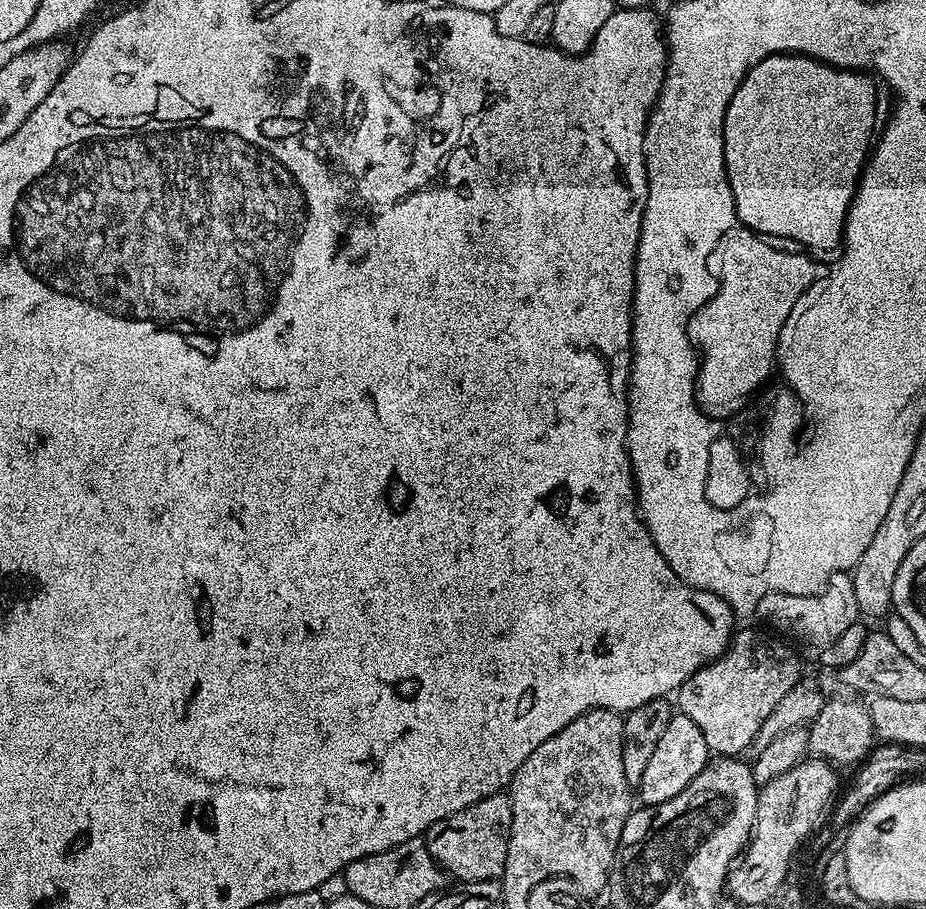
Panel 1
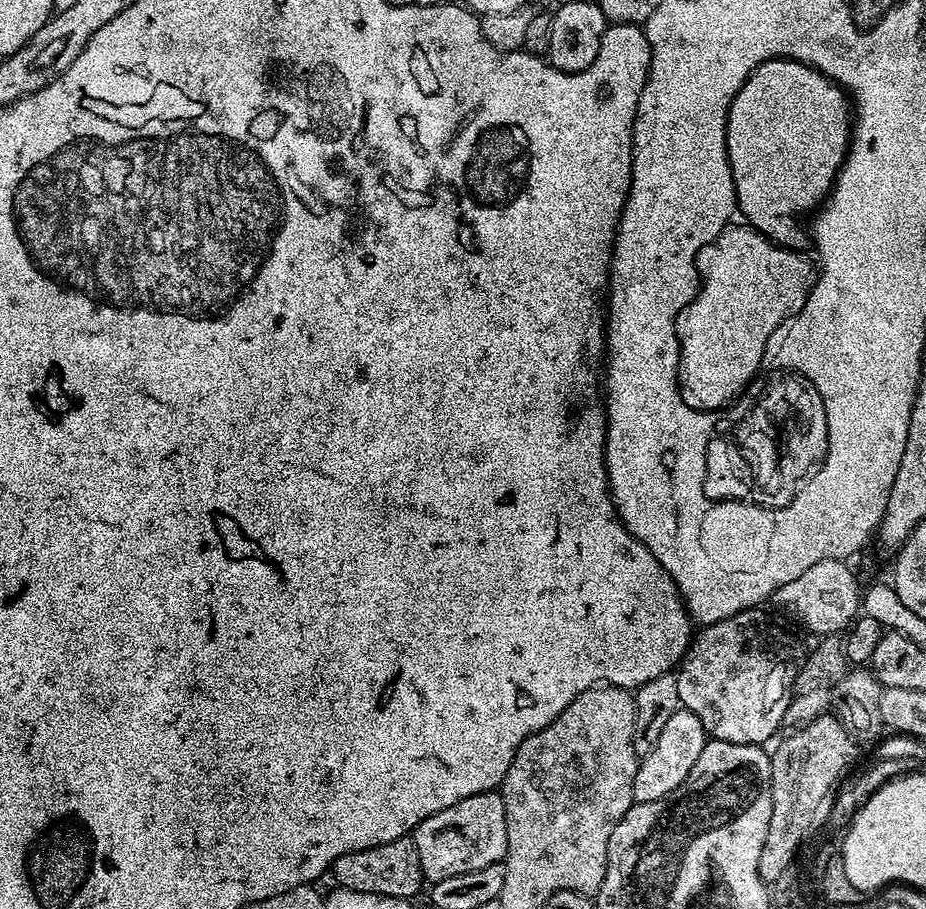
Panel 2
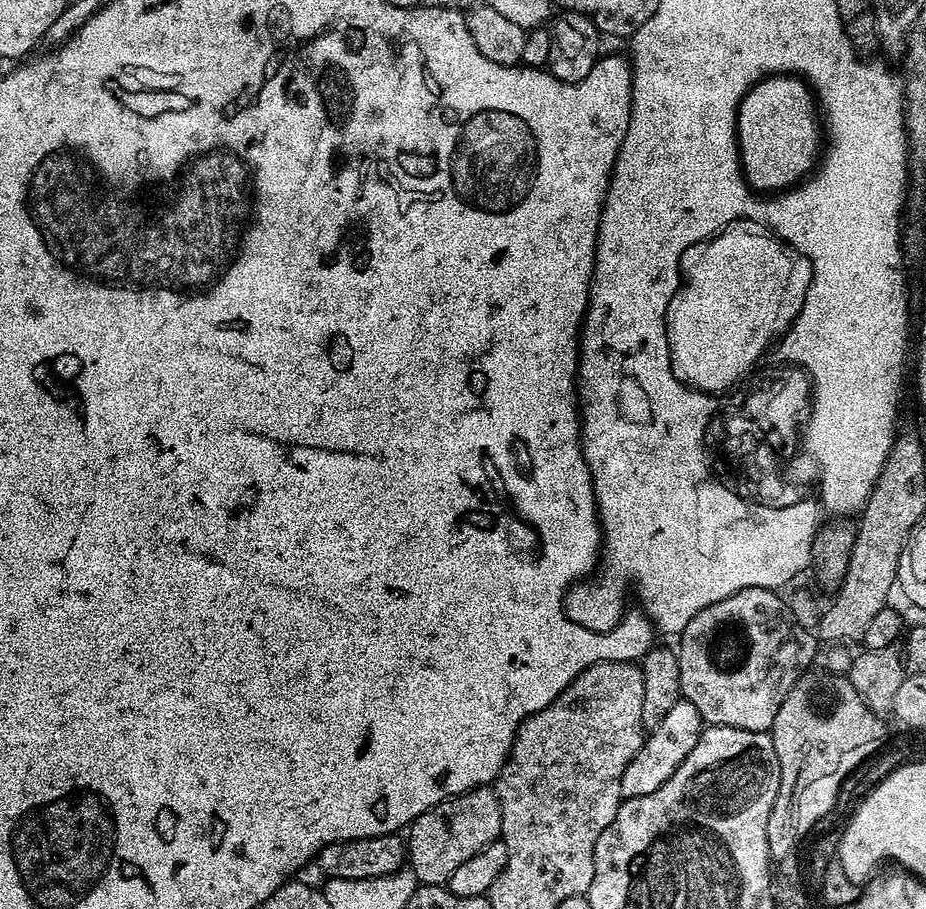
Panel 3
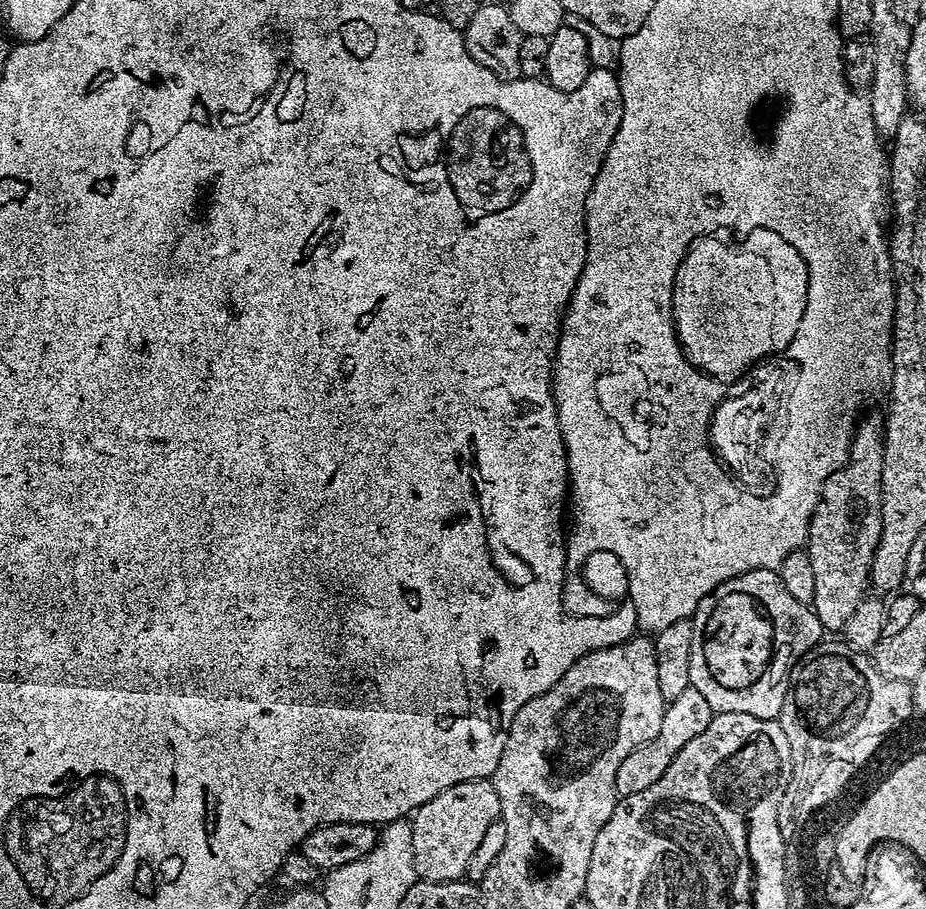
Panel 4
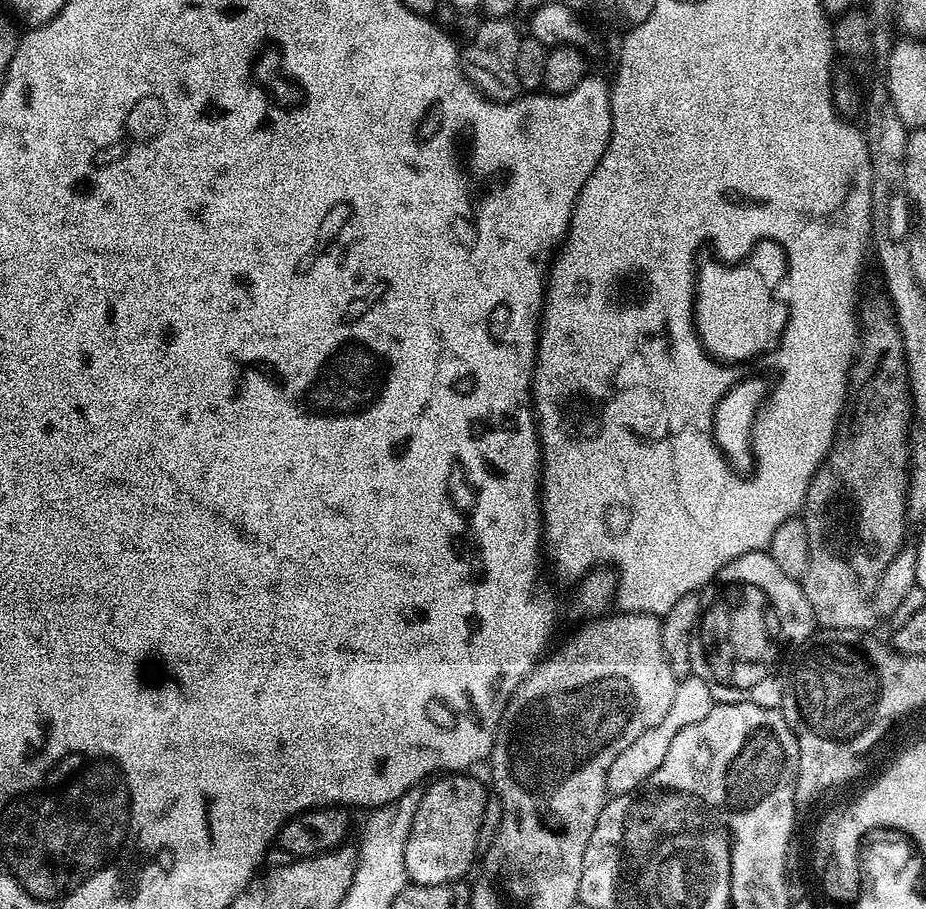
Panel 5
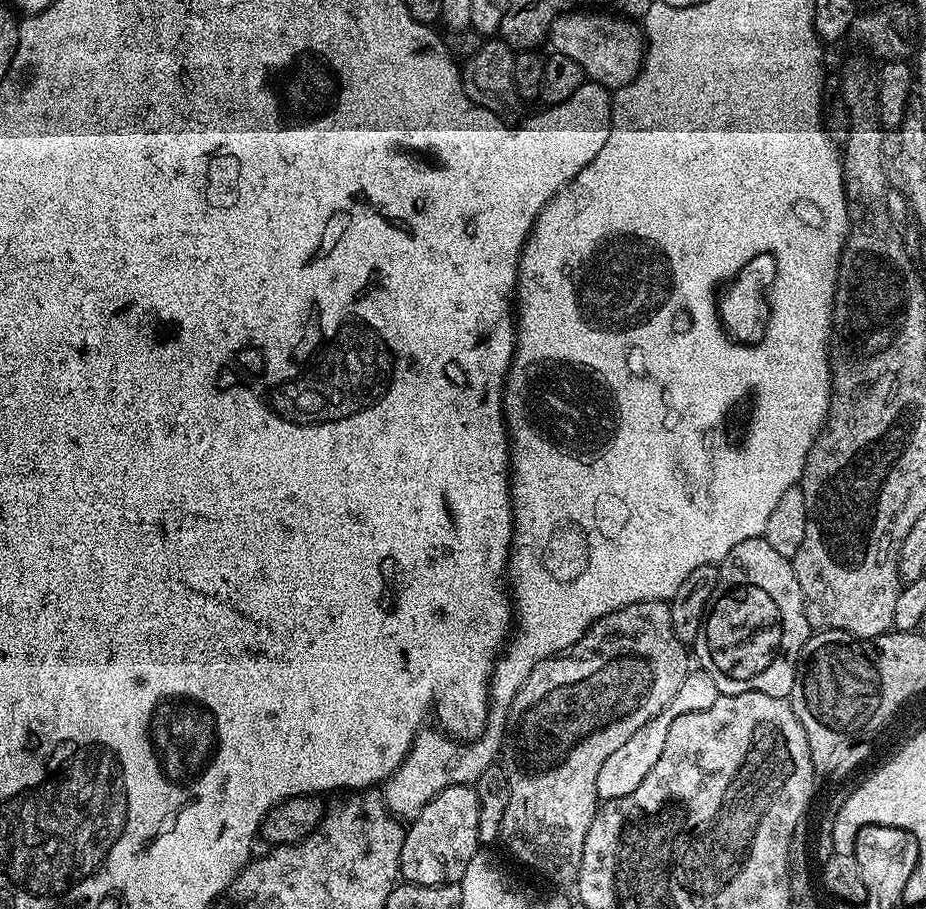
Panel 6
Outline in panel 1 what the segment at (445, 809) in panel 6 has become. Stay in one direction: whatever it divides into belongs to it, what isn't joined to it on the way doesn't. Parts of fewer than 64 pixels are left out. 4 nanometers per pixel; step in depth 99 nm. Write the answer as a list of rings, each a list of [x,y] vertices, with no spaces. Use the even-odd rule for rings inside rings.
[[[507,795],[487,796],[458,814],[450,814],[430,826],[422,839],[428,853],[449,877],[461,880],[500,880],[504,874],[510,838],[512,807]]]

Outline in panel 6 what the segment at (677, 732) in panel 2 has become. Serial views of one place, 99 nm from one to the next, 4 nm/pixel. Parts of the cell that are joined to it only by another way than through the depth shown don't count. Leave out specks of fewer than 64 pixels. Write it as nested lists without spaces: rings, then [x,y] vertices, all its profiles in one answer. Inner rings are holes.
[[[703,670],[688,671],[686,678],[682,678],[682,686],[678,686],[678,694],[670,698],[668,705],[657,716],[650,718],[646,726],[641,726],[620,749],[614,750],[614,754],[610,754],[606,762],[602,762],[602,770],[598,770],[596,783],[597,797],[601,801],[606,801],[626,798],[626,794],[631,794],[641,784],[642,778],[646,778],[646,774],[650,774],[650,770],[658,763],[658,757],[666,747],[666,730],[670,722],[674,722],[674,718],[682,714],[710,710],[710,706],[714,706],[714,702],[721,695],[718,686],[714,686],[714,678],[710,678],[710,674],[706,674]]]

